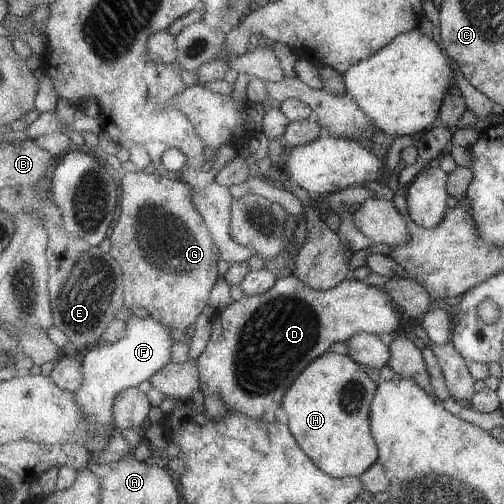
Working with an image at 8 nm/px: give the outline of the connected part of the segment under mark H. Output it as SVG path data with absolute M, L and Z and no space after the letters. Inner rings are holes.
M327 352L304 371L285 394L282 408L288 415L288 426L303 451L318 468L331 477L361 477L380 458L380 451L372 436L370 413L379 382L361 370L361 366L349 357Z

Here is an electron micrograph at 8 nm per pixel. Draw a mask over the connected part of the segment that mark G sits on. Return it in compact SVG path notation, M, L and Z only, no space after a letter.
M123 172L117 176L121 188L121 213L109 238L113 244L110 254L119 262L124 273L125 306L131 311L143 308L164 326L184 333L195 325L197 318L209 306L209 294L217 280L221 279L217 274L217 262L221 258L204 216L194 202L194 188L180 180L162 178L154 172Z

